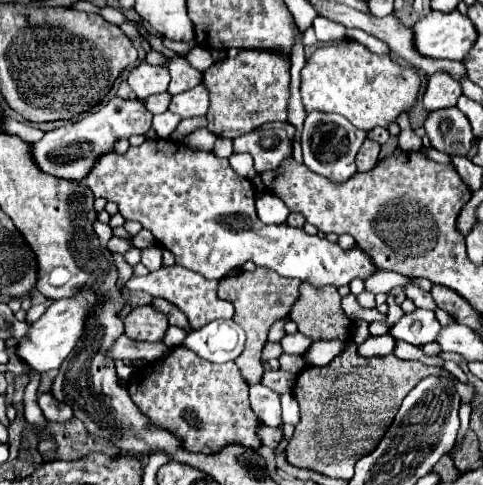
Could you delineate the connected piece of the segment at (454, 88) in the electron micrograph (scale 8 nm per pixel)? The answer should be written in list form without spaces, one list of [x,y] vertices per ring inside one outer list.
[[[432,74],[428,78],[426,92],[422,98],[424,110],[430,114],[430,112],[436,112],[442,108],[452,108],[452,106],[456,106],[456,100],[460,94],[462,94],[462,88],[452,76]]]

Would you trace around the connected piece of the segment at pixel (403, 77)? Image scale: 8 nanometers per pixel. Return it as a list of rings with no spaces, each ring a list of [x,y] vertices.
[[[344,38],[332,46],[318,48],[302,68],[302,104],[306,110],[336,112],[348,118],[356,128],[372,130],[376,126],[388,128],[400,112],[416,102],[420,76],[414,68],[394,62],[390,56],[372,54],[356,40]]]

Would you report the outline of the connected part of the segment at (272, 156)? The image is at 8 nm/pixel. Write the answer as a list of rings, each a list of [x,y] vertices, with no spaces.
[[[270,122],[234,140],[234,152],[248,152],[254,158],[258,174],[278,170],[280,164],[292,156],[292,142],[296,126],[290,122]]]

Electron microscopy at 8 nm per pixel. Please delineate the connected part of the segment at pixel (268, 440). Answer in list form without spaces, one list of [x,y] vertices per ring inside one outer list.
[[[260,424],[256,434],[262,440],[262,444],[266,444],[270,448],[276,448],[278,442],[282,440],[282,430],[280,428],[270,428],[270,426],[264,426],[264,424]]]

